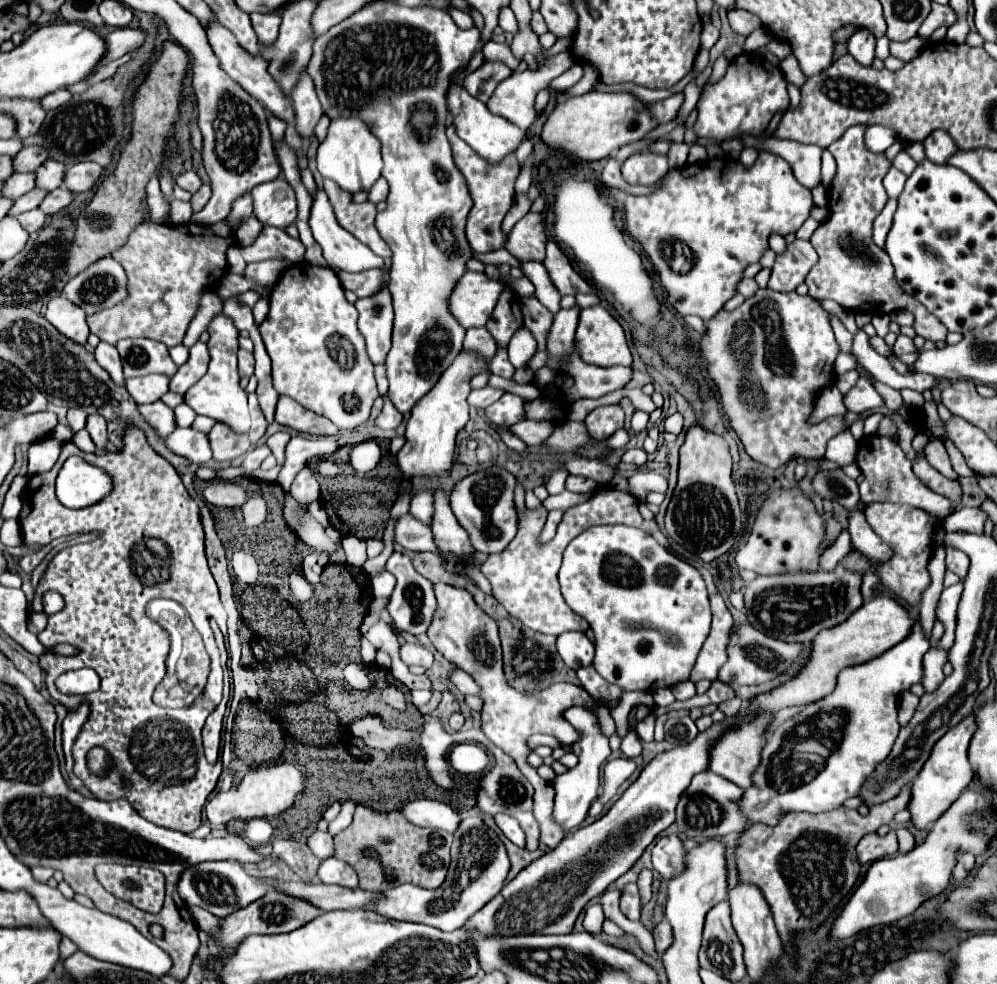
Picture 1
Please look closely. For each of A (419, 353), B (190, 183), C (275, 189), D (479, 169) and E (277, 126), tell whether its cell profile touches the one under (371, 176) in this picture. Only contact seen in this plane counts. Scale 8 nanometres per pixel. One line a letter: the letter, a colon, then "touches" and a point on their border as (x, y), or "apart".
A: touches (372, 135)
B: apart
C: apart
D: apart
E: apart

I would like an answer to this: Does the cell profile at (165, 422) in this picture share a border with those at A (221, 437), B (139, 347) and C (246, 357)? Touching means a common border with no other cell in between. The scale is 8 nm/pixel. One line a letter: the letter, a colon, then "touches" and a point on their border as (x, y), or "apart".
A: apart
B: apart
C: apart

